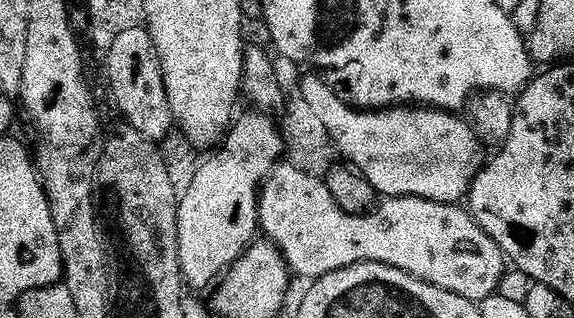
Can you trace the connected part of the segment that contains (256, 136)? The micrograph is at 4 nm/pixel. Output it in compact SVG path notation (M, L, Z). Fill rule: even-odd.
M259 116L232 124L219 153L194 170L188 191L179 198L179 262L190 288L210 290L260 232L260 190L284 156L285 141L270 116Z

